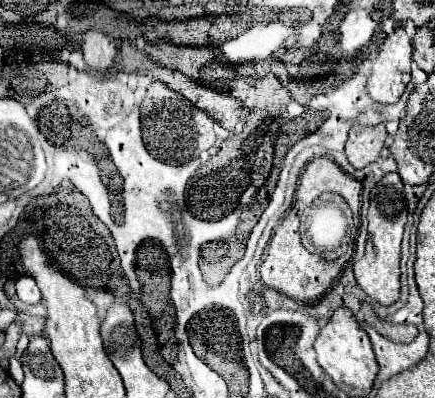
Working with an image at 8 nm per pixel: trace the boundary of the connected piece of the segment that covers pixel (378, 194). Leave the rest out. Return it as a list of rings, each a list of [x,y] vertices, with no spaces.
[[[389,172],[385,178],[377,182],[371,190],[369,204],[369,234],[365,256],[353,264],[353,274],[357,284],[369,294],[375,302],[383,306],[391,306],[399,298],[399,260],[401,260],[401,238],[407,222],[407,200],[403,194],[403,182],[397,172]]]

